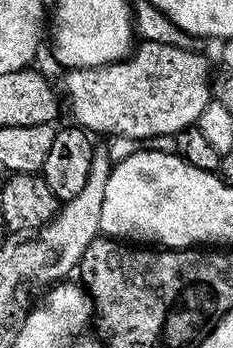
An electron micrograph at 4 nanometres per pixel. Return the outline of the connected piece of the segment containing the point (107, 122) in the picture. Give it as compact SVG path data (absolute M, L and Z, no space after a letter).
M143 40L127 56L124 60L119 60L114 64L101 65L99 68L87 68L87 69L75 69L72 68L66 73L63 80L62 91L65 93L65 104L71 107L71 116L76 125L81 128L87 129L92 134L98 134L98 132L104 132L107 138L114 138L118 136L127 136L129 139L133 139L136 142L146 142L157 135L171 135L181 131L183 128L190 128L196 123L201 114L201 110L205 110L205 106L211 103L213 99L213 93L211 93L211 68L207 65L207 60L202 56L202 51L192 50L189 48L178 48L172 44L162 44L156 40Z

